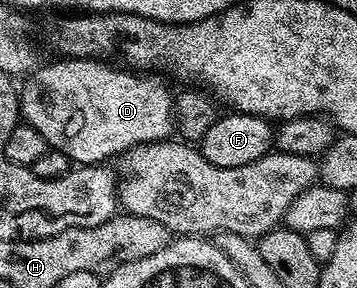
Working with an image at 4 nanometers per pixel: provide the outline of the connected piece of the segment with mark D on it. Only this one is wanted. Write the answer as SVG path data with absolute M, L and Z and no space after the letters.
M91 57L55 60L49 65L41 64L33 69L23 82L25 85L19 86L20 115L23 124L34 127L34 131L38 131L42 139L46 139L49 149L56 149L62 155L66 155L69 162L77 166L108 163L111 157L119 158L136 145L145 145L151 141L167 141L173 136L174 93L173 90L168 90L169 82L163 76L133 71L127 67L117 67L115 64L108 65L112 63Z

